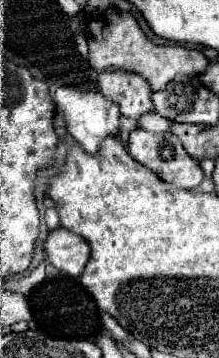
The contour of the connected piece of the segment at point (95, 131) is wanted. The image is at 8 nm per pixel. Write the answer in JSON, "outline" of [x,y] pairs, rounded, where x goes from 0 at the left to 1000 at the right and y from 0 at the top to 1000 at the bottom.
{"outline":[[[219,235],[219,263],[256,296],[256,307],[283,318],[301,341],[301,363],[329,374],[329,385],[411,430],[438,430],[457,413],[457,397],[530,374],[539,380],[539,330],[548,307],[511,279],[484,279],[484,268],[457,251],[365,251],[347,240],[265,240],[265,235]]]}

